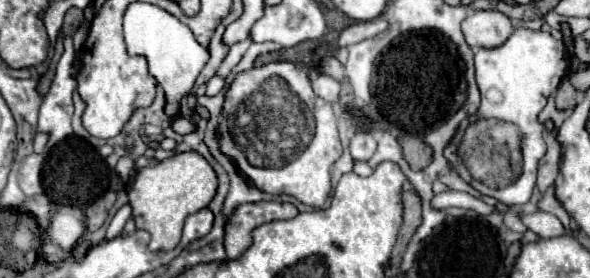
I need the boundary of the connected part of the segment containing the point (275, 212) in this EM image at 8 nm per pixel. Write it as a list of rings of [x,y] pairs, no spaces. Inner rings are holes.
[[[248,203],[240,205],[226,225],[226,255],[228,259],[240,259],[252,245],[252,231],[262,223],[276,219],[294,219],[298,209],[292,203]]]

